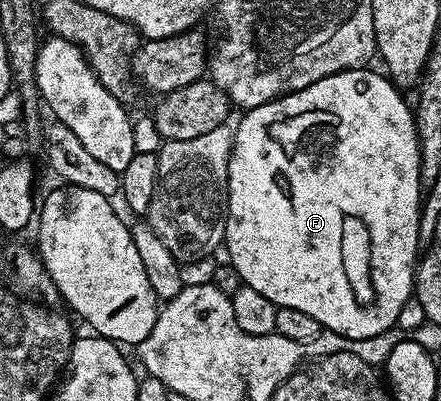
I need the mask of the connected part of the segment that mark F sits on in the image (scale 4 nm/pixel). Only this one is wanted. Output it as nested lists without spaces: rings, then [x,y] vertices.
[[[368,66],[356,67],[343,73],[335,73],[331,77],[323,77],[323,81],[315,81],[315,85],[307,85],[307,89],[299,89],[290,95],[283,95],[280,99],[272,99],[270,103],[264,103],[258,107],[250,107],[244,112],[241,124],[236,124],[233,137],[233,156],[229,159],[229,216],[225,222],[225,242],[224,250],[229,250],[228,262],[233,264],[233,268],[239,273],[242,284],[263,293],[267,301],[271,301],[277,308],[300,309],[302,313],[308,313],[310,317],[315,317],[319,325],[326,331],[334,331],[343,337],[359,339],[371,338],[376,334],[383,334],[384,331],[392,331],[398,325],[397,318],[401,315],[401,310],[405,307],[405,302],[410,302],[415,291],[415,268],[419,262],[419,227],[421,221],[421,210],[423,204],[423,188],[420,181],[420,141],[417,139],[417,127],[414,119],[414,108],[404,103],[405,99],[398,86],[392,79],[386,77],[380,70],[369,71]]]

